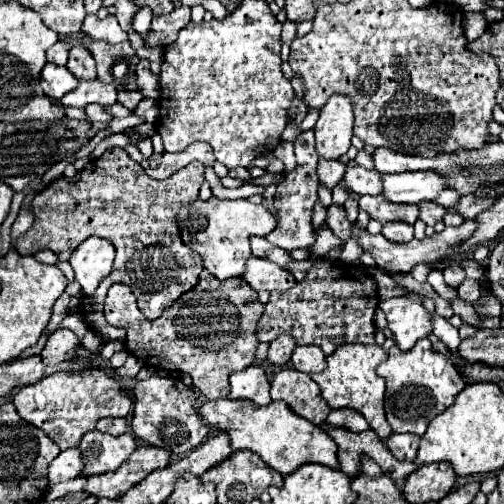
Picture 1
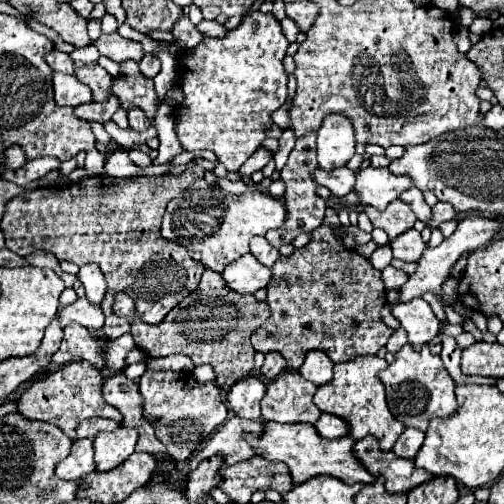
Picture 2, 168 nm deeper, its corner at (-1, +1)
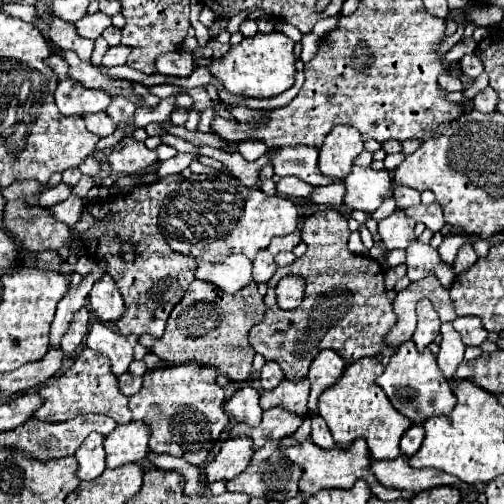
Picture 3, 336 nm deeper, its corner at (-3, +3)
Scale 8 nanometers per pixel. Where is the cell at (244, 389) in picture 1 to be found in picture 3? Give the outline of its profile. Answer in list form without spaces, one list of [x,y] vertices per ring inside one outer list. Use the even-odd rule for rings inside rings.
[[[251,386],[241,388],[225,402],[225,412],[235,420],[249,426],[261,424],[261,406],[259,406],[259,392]]]

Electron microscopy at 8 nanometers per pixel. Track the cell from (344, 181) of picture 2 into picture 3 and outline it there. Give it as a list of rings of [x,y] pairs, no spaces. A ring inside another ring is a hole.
[[[313,146],[279,148],[271,154],[271,164],[279,178],[295,176],[311,186],[327,186],[333,182],[317,168],[317,148]]]

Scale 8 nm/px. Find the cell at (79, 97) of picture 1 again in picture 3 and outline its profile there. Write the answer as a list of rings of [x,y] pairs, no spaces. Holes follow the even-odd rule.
[[[99,112],[99,114],[89,114],[89,116],[83,116],[89,132],[97,134],[97,136],[109,136],[115,132],[115,124],[113,120],[105,114],[105,112]]]

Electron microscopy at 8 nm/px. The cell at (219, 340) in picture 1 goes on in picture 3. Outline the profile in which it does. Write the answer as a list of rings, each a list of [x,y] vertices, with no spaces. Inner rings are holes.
[[[193,280],[181,302],[173,308],[163,338],[143,340],[141,336],[139,342],[167,364],[199,362],[217,368],[233,382],[245,382],[249,380],[251,362],[255,356],[253,346],[247,342],[247,334],[251,326],[263,318],[263,314],[265,304],[263,296],[257,292],[257,282],[247,284],[241,292],[227,294],[213,284]]]

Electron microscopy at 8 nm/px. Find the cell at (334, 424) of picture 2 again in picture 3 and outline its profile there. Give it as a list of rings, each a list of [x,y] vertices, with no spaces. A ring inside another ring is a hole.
[[[311,416],[311,420],[313,420],[313,432],[311,432],[313,444],[317,444],[319,448],[325,448],[325,450],[333,448],[335,442],[333,442],[333,436],[331,436],[325,420],[321,416]]]

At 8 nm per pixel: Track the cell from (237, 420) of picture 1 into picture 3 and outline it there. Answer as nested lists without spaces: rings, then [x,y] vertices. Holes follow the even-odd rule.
[[[287,436],[287,438],[281,440],[281,446],[279,446],[279,448],[281,448],[281,452],[283,452],[291,462],[297,462],[299,466],[303,466],[303,478],[301,478],[301,482],[299,482],[299,488],[301,488],[301,492],[305,492],[305,494],[311,494],[311,496],[313,496],[313,494],[317,494],[317,492],[321,492],[321,490],[325,490],[325,488],[341,488],[341,490],[347,490],[347,488],[351,488],[351,486],[355,484],[355,480],[359,480],[359,478],[363,478],[363,480],[369,484],[371,492],[373,492],[377,498],[381,498],[381,500],[397,500],[397,498],[409,498],[409,500],[411,500],[413,494],[415,494],[415,492],[409,492],[409,490],[391,490],[391,488],[385,488],[383,484],[375,482],[377,478],[375,478],[375,474],[373,474],[373,470],[371,470],[371,456],[369,456],[369,450],[367,450],[365,440],[361,440],[361,438],[357,438],[349,450],[343,450],[343,448],[321,450],[319,446],[313,446],[311,440],[305,440],[305,442],[301,444],[301,442],[297,442],[293,436]]]

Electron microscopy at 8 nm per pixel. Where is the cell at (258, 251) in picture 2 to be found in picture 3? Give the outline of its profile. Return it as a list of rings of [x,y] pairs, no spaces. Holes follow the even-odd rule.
[[[261,250],[257,254],[257,258],[253,260],[253,280],[259,282],[267,282],[271,276],[275,274],[275,262],[273,262],[273,254],[269,254],[269,250]]]

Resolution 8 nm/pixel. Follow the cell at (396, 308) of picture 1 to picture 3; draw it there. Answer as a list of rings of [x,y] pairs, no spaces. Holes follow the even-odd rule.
[[[429,300],[417,302],[417,316],[419,316],[419,322],[417,322],[417,330],[413,334],[413,342],[417,344],[419,350],[425,350],[435,340],[435,336],[439,334],[441,322],[439,322],[437,312],[429,304]]]

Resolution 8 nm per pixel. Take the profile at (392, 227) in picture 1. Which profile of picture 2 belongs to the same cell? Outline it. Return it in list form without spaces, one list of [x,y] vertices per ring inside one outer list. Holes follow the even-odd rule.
[[[413,228],[407,230],[407,234],[399,234],[399,238],[395,238],[395,242],[389,242],[389,246],[393,250],[393,256],[405,262],[417,262],[427,248],[427,244],[421,240],[421,234]]]

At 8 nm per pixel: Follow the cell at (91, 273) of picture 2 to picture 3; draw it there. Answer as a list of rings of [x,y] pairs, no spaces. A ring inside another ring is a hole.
[[[109,274],[99,278],[89,296],[91,308],[101,322],[117,322],[125,314],[125,302]]]

